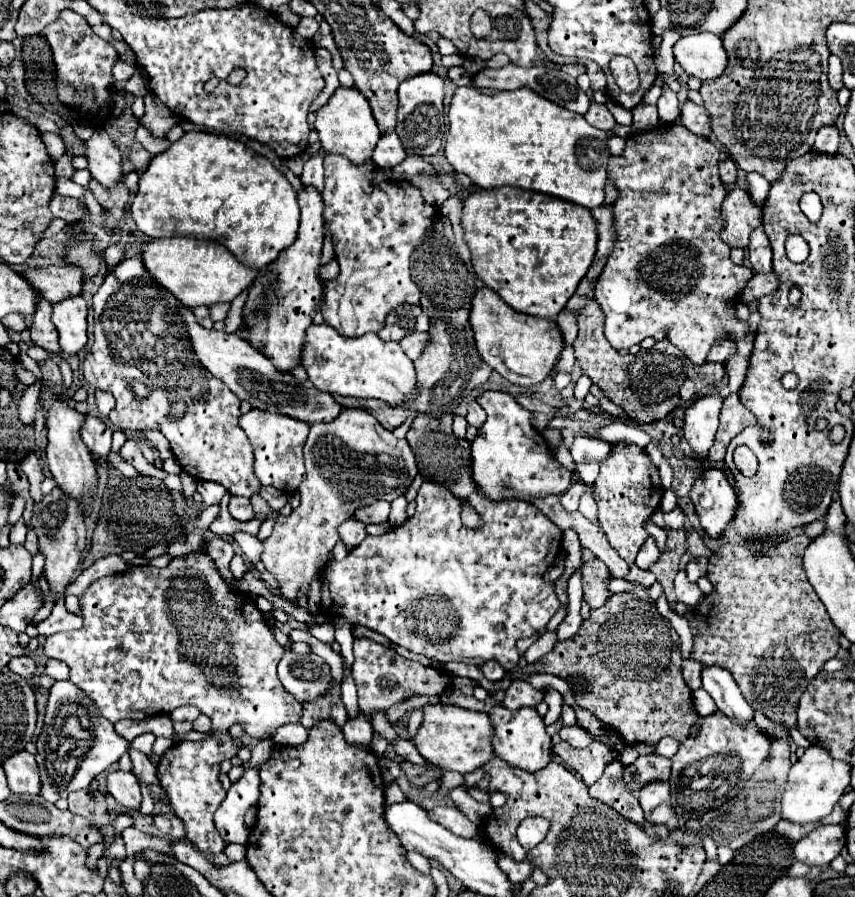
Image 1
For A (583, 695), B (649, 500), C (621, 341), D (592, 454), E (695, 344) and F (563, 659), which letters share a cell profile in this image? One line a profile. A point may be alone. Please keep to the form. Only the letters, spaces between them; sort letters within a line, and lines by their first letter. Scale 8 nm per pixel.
A F
B
C E
D

